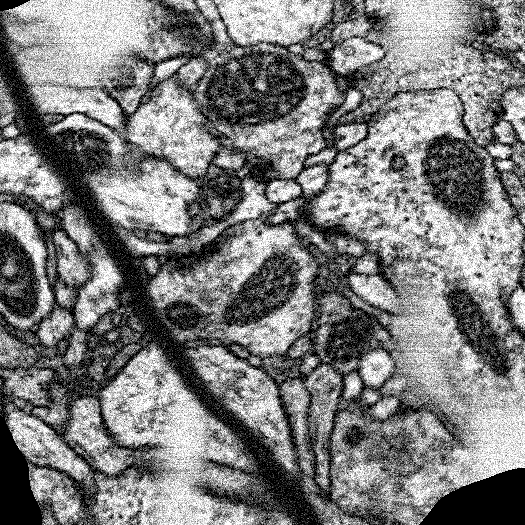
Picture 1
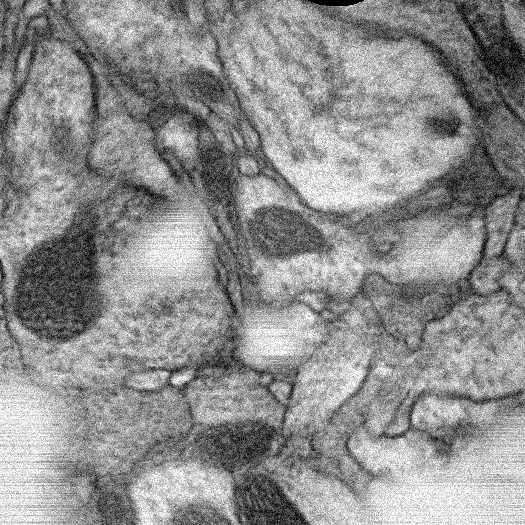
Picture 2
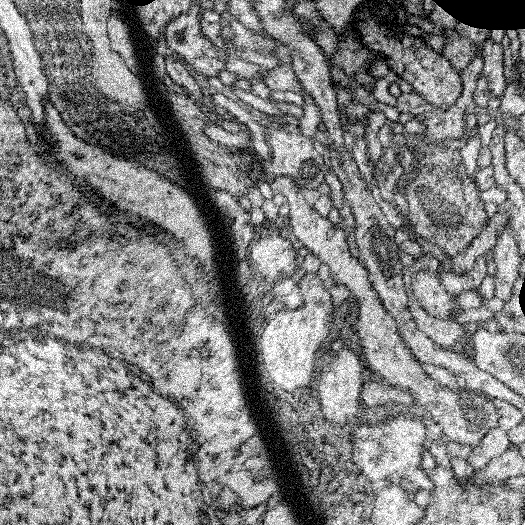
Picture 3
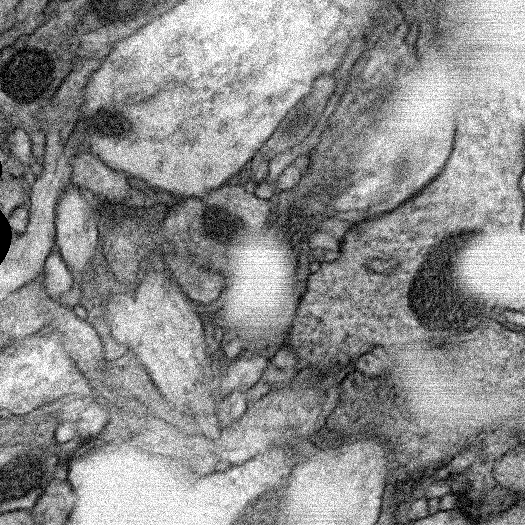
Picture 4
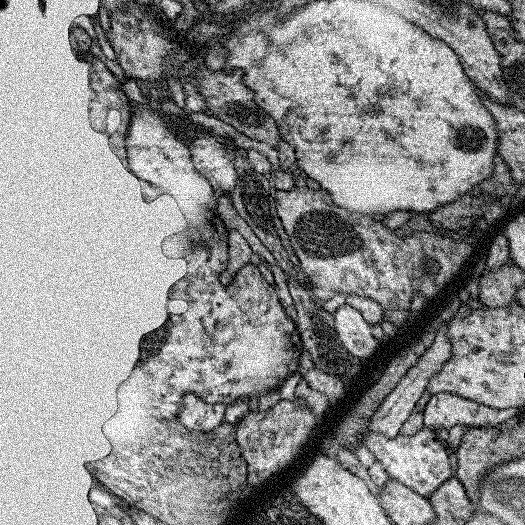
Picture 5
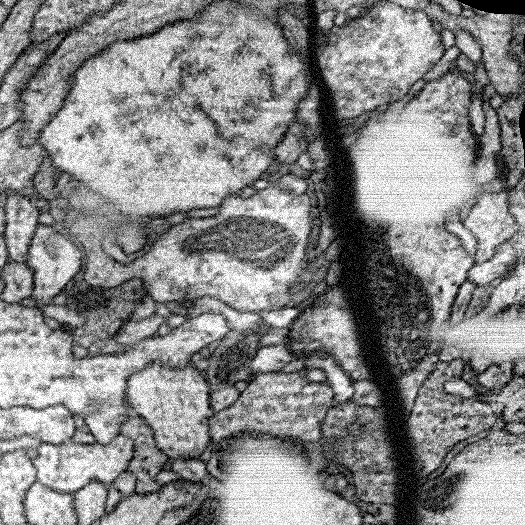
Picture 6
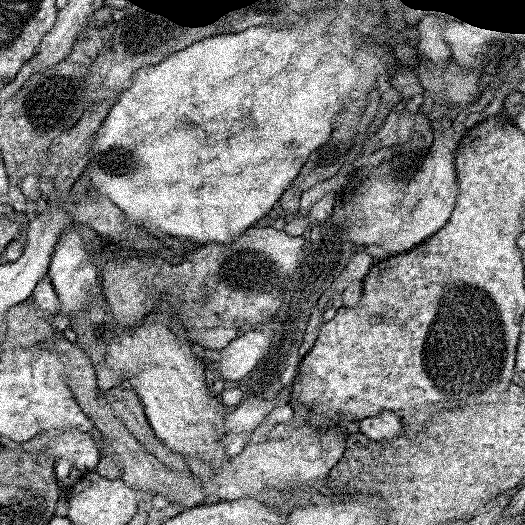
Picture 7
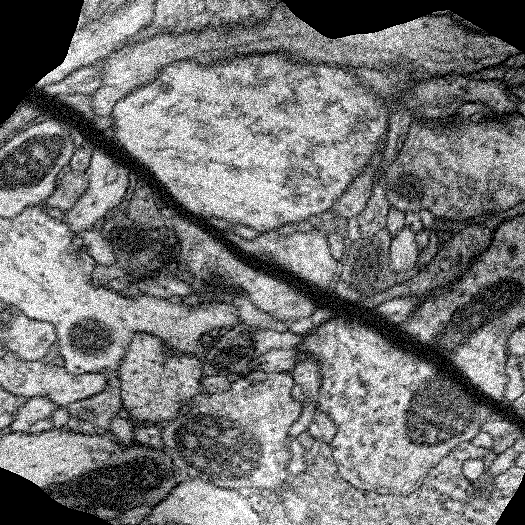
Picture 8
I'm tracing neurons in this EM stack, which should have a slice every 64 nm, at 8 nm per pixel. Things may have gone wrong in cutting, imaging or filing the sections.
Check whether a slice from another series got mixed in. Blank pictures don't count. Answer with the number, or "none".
3

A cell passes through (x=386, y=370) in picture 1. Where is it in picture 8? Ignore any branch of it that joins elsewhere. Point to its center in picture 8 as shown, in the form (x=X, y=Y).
(x=404, y=250)

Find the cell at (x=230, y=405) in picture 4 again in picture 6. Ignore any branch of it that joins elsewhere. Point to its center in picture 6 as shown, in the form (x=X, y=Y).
(x=218, y=400)

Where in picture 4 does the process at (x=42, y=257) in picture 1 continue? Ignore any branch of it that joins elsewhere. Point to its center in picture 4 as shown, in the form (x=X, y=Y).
(x=18, y=262)

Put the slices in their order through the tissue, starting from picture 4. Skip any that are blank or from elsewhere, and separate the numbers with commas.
4, 7, 5, 2, 6, 8, 1

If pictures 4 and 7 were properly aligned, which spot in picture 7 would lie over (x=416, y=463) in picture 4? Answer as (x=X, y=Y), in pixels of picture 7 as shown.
(x=411, y=524)

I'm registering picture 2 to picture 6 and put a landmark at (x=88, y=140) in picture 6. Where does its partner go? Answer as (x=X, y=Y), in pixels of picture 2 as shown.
(x=443, y=137)

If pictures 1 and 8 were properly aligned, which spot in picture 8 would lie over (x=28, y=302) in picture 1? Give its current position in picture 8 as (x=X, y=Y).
(x=46, y=152)

